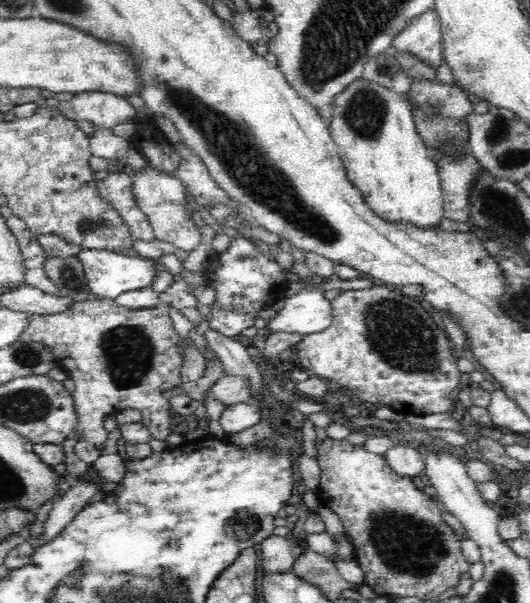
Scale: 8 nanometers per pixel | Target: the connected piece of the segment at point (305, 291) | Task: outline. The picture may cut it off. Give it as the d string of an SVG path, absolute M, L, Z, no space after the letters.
M328 279L304 280L302 288L281 300L274 319L268 322L268 332L282 329L298 334L323 331L333 321L332 299L326 297L324 282Z

